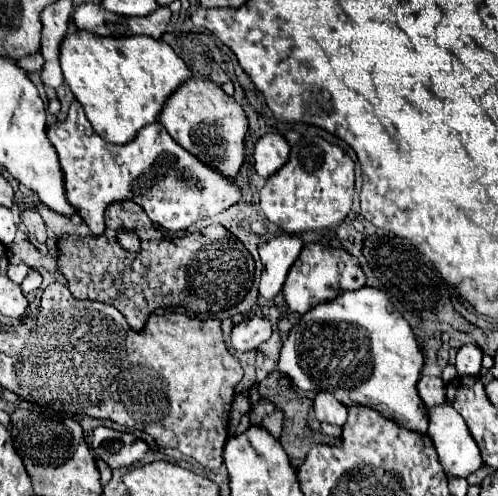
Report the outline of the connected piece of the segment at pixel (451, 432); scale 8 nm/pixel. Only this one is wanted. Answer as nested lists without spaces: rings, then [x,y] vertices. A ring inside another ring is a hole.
[[[448,402],[430,408],[428,436],[448,476],[470,476],[482,466],[480,450],[468,426]]]

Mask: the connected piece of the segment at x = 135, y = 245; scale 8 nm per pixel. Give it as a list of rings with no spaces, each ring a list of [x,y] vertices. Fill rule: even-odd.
[[[120,230],[119,243],[126,250],[136,252],[140,249],[140,240],[138,240],[138,237],[133,237],[133,232]]]

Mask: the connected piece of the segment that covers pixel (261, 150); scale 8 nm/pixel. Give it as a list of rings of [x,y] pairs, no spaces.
[[[266,134],[256,142],[254,168],[266,180],[270,174],[280,170],[290,158],[290,144],[280,134]]]

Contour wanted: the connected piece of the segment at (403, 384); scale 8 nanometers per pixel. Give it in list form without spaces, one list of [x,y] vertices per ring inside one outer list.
[[[368,286],[344,292],[342,296],[336,296],[326,304],[318,304],[310,312],[304,312],[288,332],[278,358],[280,370],[288,374],[298,388],[336,394],[344,406],[374,408],[382,416],[394,420],[402,428],[410,428],[412,432],[428,430],[428,412],[416,392],[422,364],[424,356],[410,324],[398,310],[394,310],[392,302],[382,290]]]

